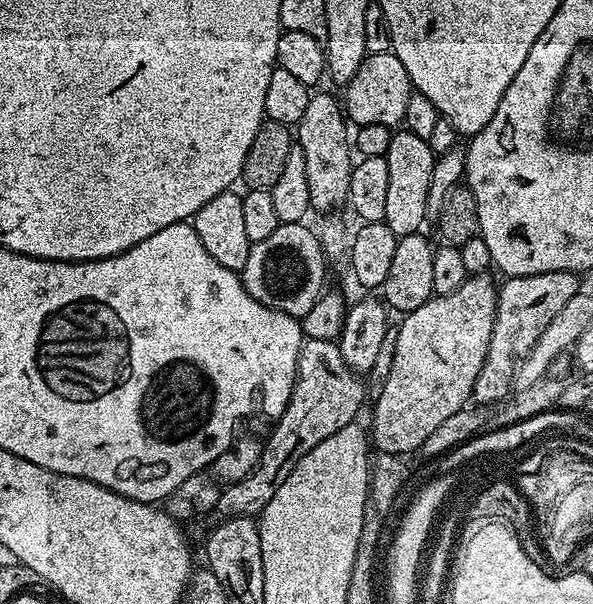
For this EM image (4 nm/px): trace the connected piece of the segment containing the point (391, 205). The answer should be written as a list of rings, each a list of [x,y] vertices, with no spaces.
[[[396,130],[390,138],[390,150],[384,157],[386,166],[390,166],[390,182],[386,193],[386,214],[382,222],[394,230],[397,238],[420,232],[424,218],[429,215],[427,194],[430,192],[437,153],[433,152],[427,140],[418,138],[418,134]]]

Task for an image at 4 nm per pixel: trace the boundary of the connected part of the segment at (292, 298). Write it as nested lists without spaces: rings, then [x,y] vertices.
[[[307,223],[282,224],[274,230],[274,234],[262,238],[262,242],[253,244],[250,258],[246,258],[246,266],[242,273],[244,288],[258,302],[274,310],[282,310],[286,314],[303,318],[314,310],[314,302],[325,291],[324,264],[326,257],[320,244],[319,235],[307,228]]]

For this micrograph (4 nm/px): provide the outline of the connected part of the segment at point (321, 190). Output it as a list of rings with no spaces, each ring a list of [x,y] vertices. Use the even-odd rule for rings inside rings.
[[[320,92],[317,96],[316,93],[309,95],[306,114],[302,114],[294,136],[302,146],[302,154],[306,154],[306,182],[310,186],[310,202],[315,211],[328,212],[335,204],[343,205],[348,199],[354,152],[350,147],[350,128],[348,132],[347,127],[349,128],[349,125],[346,123],[346,113],[337,97],[335,100],[328,92]]]

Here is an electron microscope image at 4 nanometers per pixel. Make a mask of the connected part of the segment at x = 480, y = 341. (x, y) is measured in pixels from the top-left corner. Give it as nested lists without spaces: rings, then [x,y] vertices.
[[[472,274],[468,279],[445,296],[433,295],[418,310],[407,313],[404,321],[398,324],[398,346],[395,347],[394,362],[390,376],[386,381],[382,396],[371,405],[372,428],[370,440],[376,452],[392,452],[405,454],[415,453],[434,434],[434,429],[450,414],[469,403],[474,382],[478,378],[478,370],[482,370],[482,362],[486,360],[486,346],[490,346],[490,330],[494,330],[496,317],[496,300],[498,297],[497,281],[491,280],[488,274]]]

